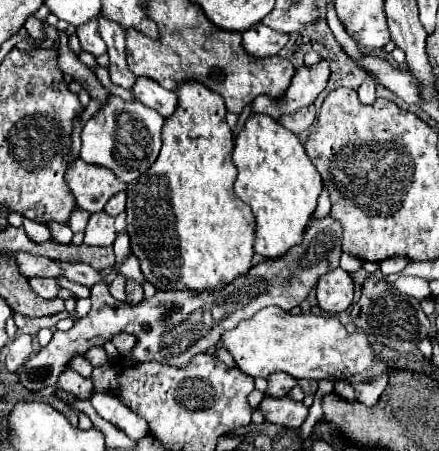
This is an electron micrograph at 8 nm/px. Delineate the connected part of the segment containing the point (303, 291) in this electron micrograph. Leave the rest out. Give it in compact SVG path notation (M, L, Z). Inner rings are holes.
M313 215L311 221L309 221L309 227L305 227L303 241L297 247L293 247L291 251L287 251L285 255L281 255L277 259L265 259L263 263L253 265L251 271L247 271L247 275L241 275L241 279L235 279L233 283L229 283L229 285L225 285L223 289L217 289L217 291L157 291L151 299L145 299L137 305L129 305L129 303L113 299L109 289L105 287L105 283L97 283L91 289L91 301L93 301L91 311L85 317L77 319L75 325L69 331L55 331L49 345L43 347L37 355L33 355L23 365L23 369L19 371L19 381L31 391L41 391L45 387L55 387L57 377L61 375L63 367L67 365L67 361L73 355L85 353L91 347L103 347L117 333L131 333L133 337L137 337L137 343L135 343L133 351L127 357L129 363L131 361L159 361L159 363L183 367L191 361L193 355L205 353L207 349L215 347L219 343L221 333L225 333L227 329L233 329L241 319L251 317L259 309L269 307L269 305L277 305L283 311L291 311L293 307L301 305L305 301L307 293L315 287L317 279L323 273L333 271L335 267L339 267L341 235L343 235L343 231L341 231L341 223L337 223L337 219L333 219L331 215L327 215L323 219L317 219Z

